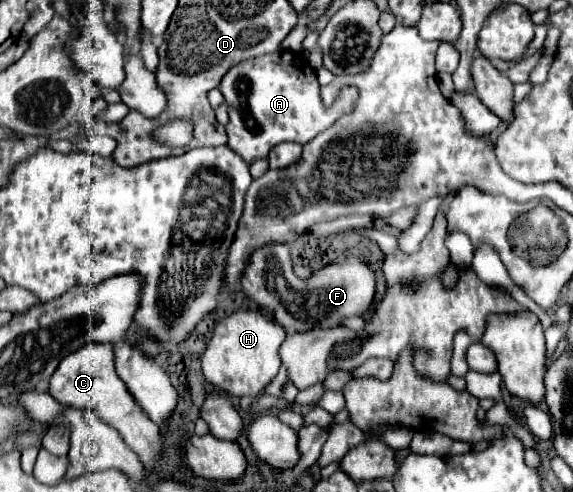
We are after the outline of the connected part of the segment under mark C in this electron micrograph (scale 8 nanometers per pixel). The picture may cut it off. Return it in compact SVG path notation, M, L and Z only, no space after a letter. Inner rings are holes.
M95 343L83 345L79 351L65 357L49 383L49 395L59 403L73 407L89 407L101 421L111 425L121 433L125 443L139 455L145 467L153 467L155 459L163 455L163 443L159 435L159 427L147 417L147 413L135 403L127 385L119 379L113 369L113 345L111 343Z

